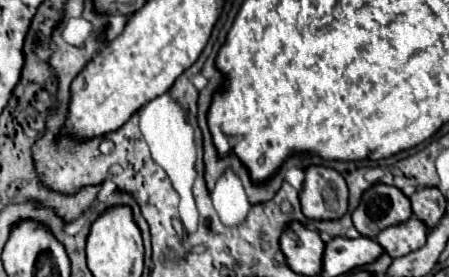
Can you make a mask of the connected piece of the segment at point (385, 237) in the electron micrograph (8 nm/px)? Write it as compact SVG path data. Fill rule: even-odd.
M411 218L405 224L385 228L383 232L379 232L379 236L375 240L383 246L383 250L391 258L401 258L401 256L425 246L427 228L417 218Z

